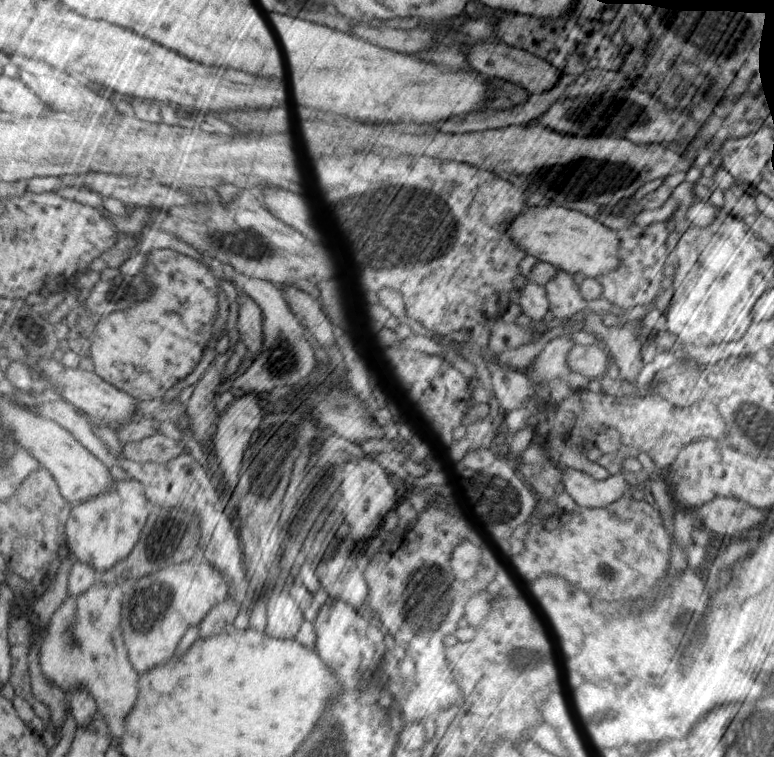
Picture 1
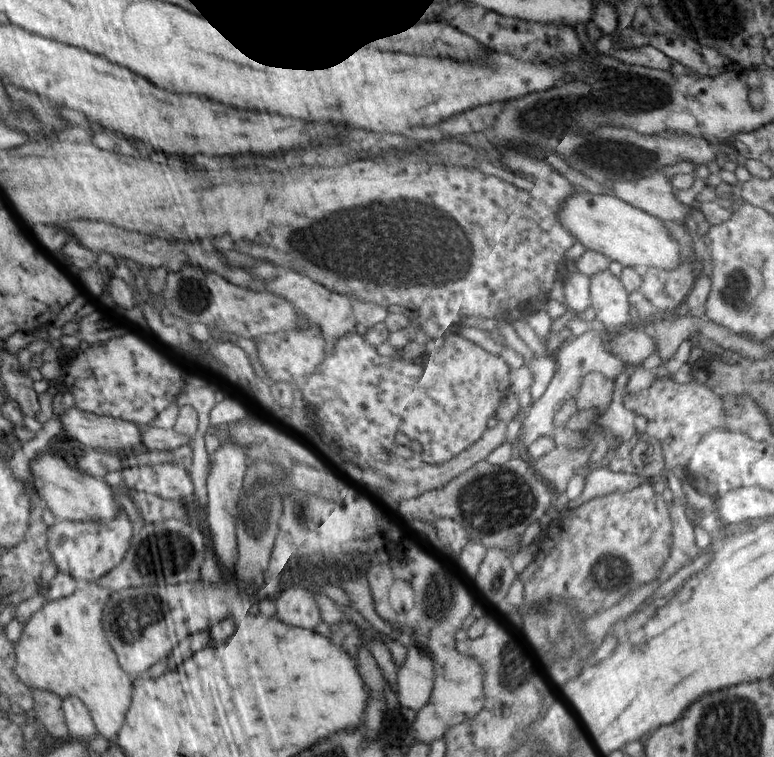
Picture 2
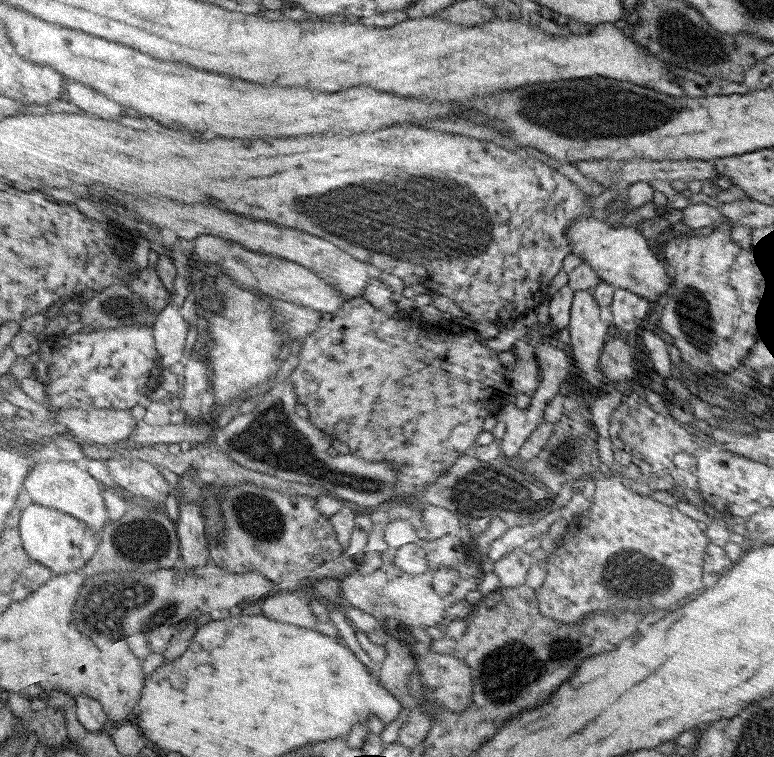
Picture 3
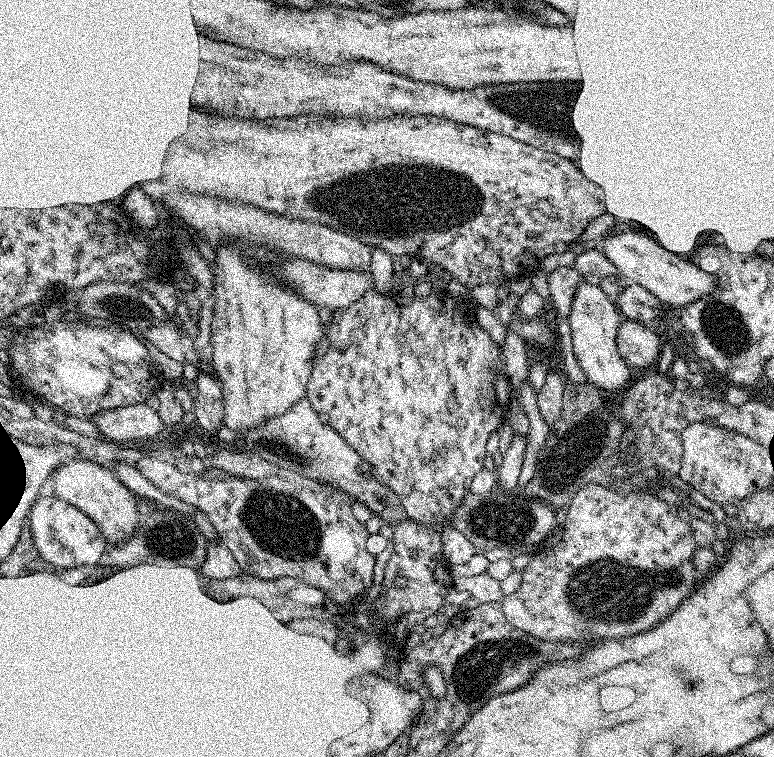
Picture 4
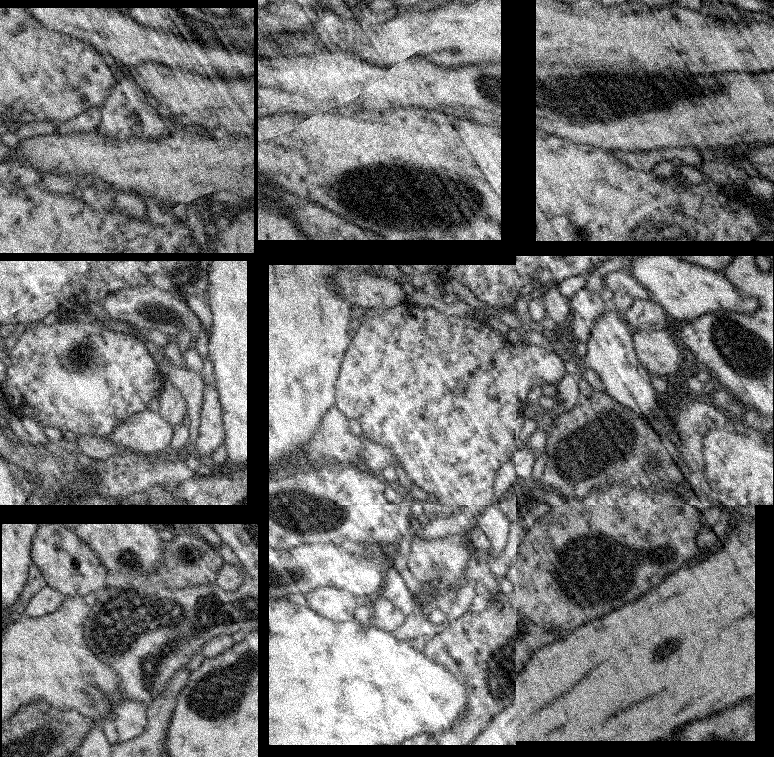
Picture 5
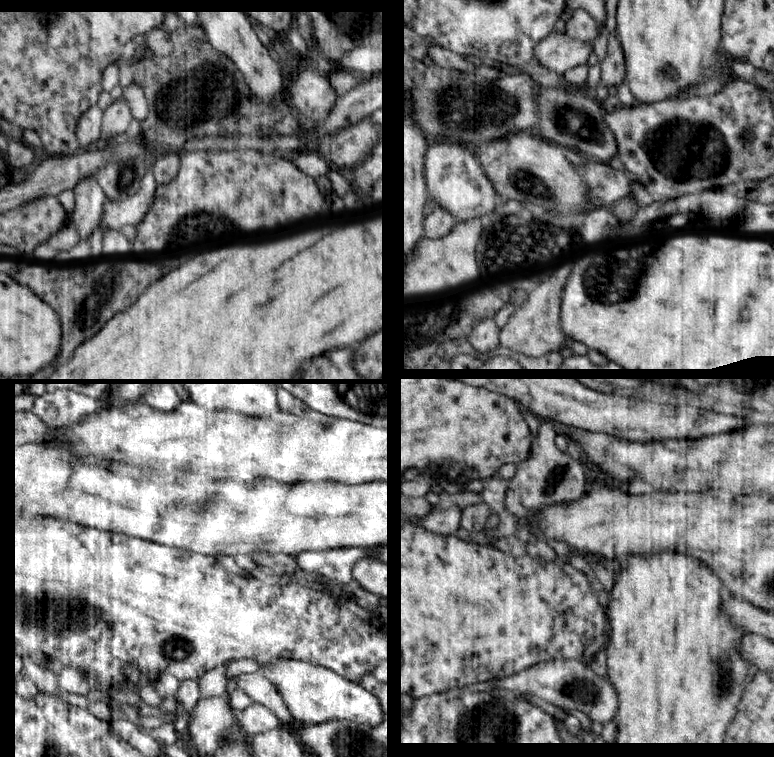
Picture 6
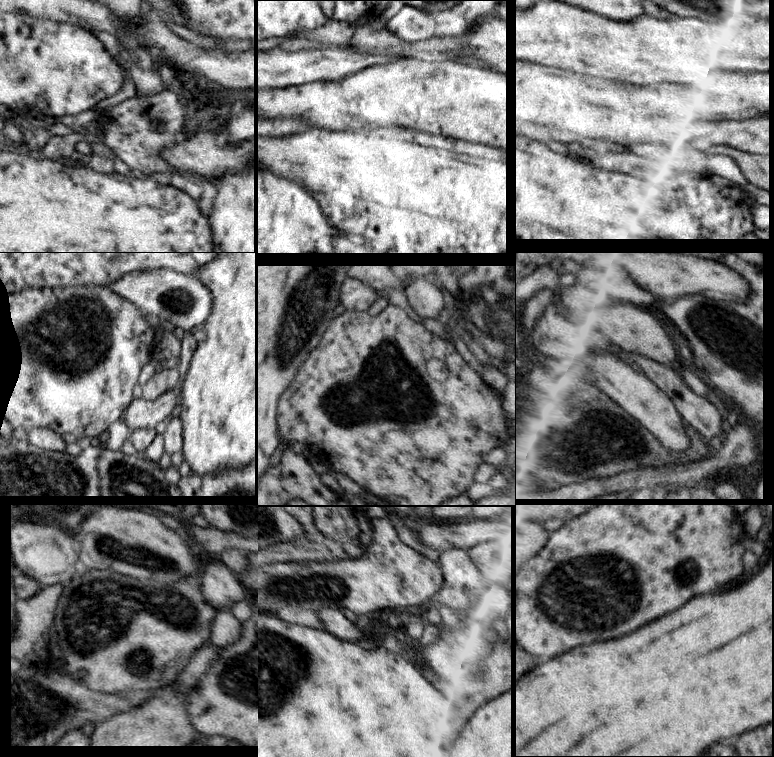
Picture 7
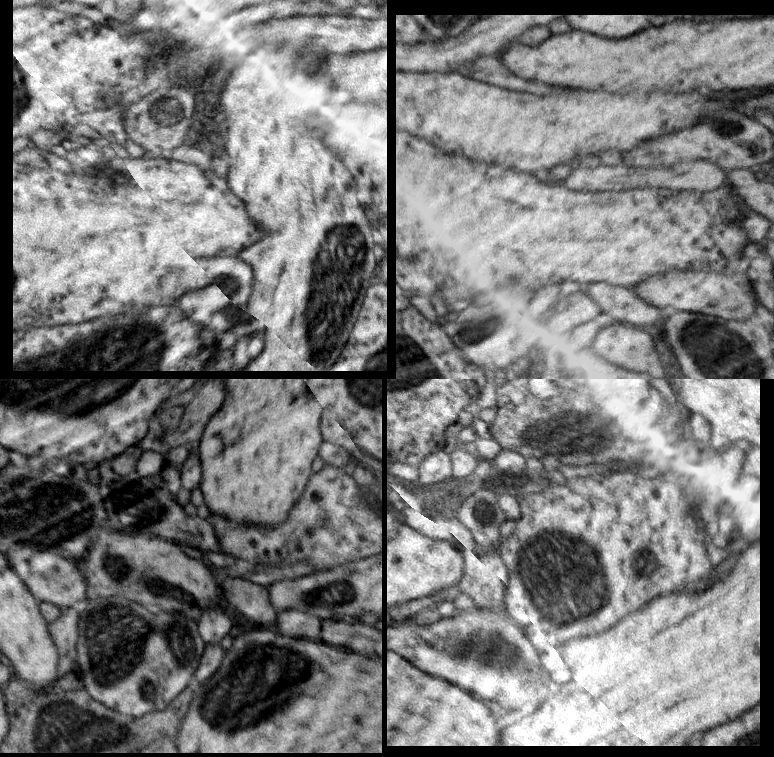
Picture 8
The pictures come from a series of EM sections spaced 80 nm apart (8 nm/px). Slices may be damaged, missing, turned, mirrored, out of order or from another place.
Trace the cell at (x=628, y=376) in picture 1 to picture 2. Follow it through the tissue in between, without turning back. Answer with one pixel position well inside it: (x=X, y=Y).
(x=669, y=333)

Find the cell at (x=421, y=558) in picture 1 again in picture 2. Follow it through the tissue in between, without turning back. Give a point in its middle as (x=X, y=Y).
(x=419, y=593)

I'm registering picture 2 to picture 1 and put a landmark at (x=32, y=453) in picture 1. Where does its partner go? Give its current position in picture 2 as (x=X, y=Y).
(x=20, y=472)

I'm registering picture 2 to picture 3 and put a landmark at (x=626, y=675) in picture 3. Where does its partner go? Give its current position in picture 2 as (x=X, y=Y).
(x=590, y=694)

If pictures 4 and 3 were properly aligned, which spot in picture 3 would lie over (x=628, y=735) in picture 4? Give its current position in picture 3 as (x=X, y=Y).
(x=652, y=712)

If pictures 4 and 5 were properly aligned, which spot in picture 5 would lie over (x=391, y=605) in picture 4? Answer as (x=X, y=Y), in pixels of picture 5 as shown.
(x=415, y=578)

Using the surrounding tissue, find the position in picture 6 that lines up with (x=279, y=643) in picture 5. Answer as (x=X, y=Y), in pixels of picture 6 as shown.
(x=658, y=254)

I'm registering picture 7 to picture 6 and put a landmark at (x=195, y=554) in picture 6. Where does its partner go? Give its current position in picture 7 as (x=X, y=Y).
(x=541, y=148)

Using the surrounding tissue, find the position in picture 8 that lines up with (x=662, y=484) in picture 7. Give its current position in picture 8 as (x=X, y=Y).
(x=628, y=472)

